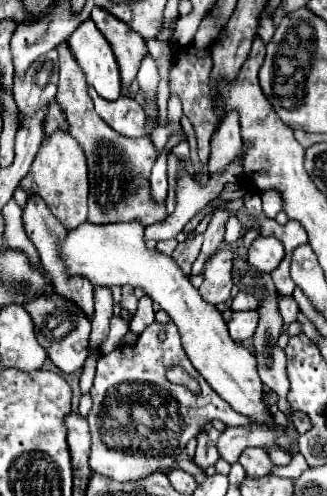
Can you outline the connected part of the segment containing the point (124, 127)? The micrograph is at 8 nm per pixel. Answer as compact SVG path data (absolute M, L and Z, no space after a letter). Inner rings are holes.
M92 87L88 89L88 95L96 103L96 113L106 121L114 131L118 131L124 137L140 137L144 135L144 109L138 101L128 97L118 97L116 101L102 99Z

